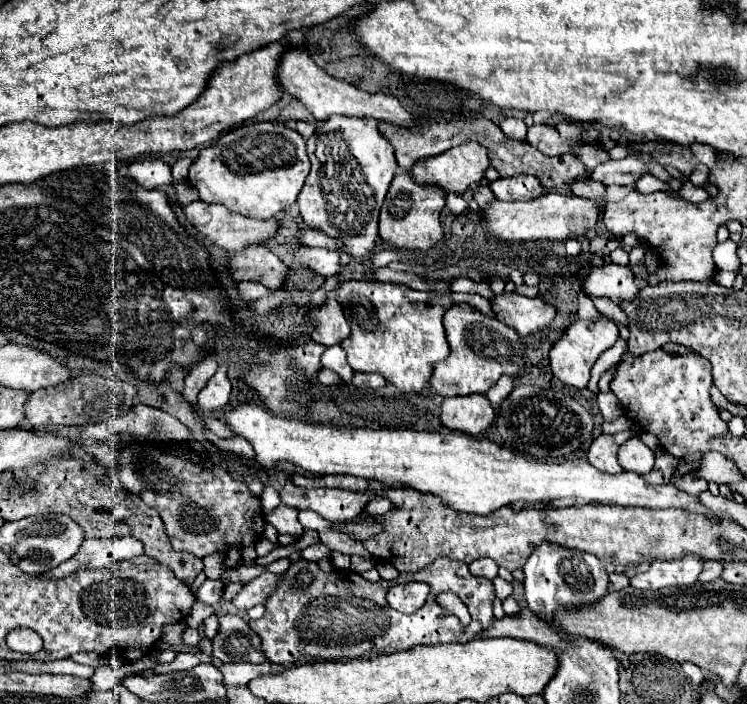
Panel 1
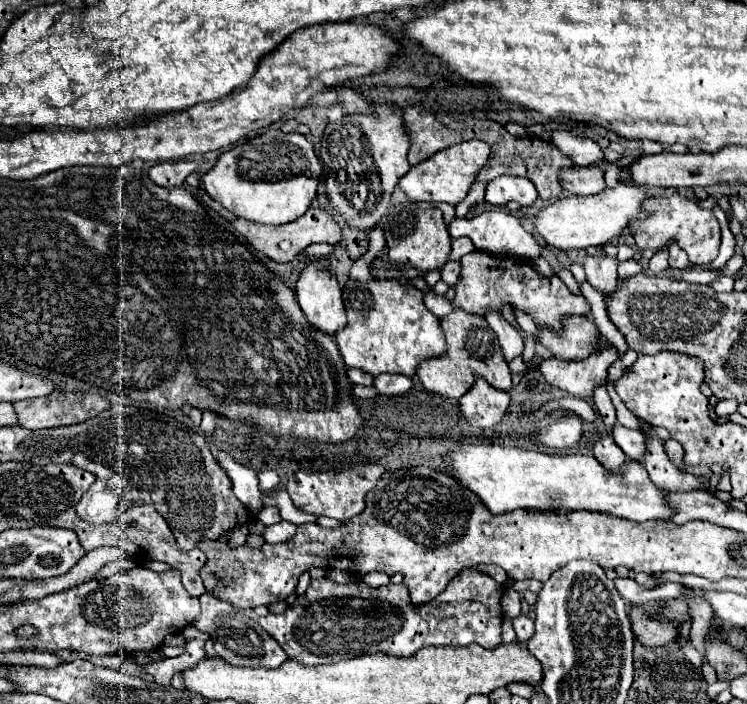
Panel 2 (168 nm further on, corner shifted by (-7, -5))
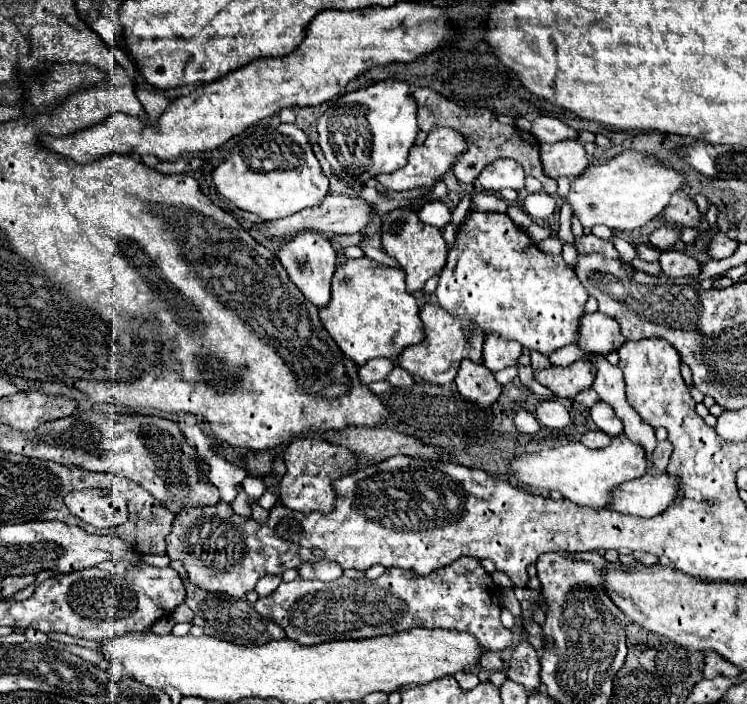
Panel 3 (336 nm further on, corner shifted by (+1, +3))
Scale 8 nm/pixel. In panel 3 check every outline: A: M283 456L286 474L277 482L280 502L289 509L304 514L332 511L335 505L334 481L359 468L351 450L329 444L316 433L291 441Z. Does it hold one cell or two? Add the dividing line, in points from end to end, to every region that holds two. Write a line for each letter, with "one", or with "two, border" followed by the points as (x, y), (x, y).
A: one

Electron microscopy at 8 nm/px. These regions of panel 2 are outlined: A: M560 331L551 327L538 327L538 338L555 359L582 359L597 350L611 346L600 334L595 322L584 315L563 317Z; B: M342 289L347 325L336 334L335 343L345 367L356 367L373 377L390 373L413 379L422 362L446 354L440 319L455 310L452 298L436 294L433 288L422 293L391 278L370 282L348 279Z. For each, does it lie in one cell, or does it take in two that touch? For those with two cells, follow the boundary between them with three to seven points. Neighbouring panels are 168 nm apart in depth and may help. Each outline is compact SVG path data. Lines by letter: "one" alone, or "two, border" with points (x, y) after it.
A: one
B: two, border (423, 293), (425, 305), (440, 318)

